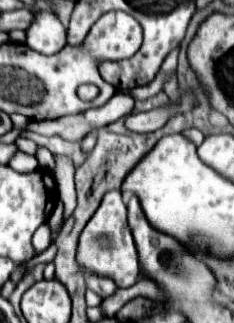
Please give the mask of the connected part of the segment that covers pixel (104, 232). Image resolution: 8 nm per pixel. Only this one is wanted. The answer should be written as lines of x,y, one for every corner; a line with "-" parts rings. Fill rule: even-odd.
112,190
104,196
100,208
90,218
90,222
84,226
80,240
78,240
78,264
84,268
84,272
92,272
104,278
112,278
118,288
130,288
136,284
136,280
142,274
142,268
138,264
138,252
134,246
132,232
128,228
126,220
126,204
122,200
120,190

